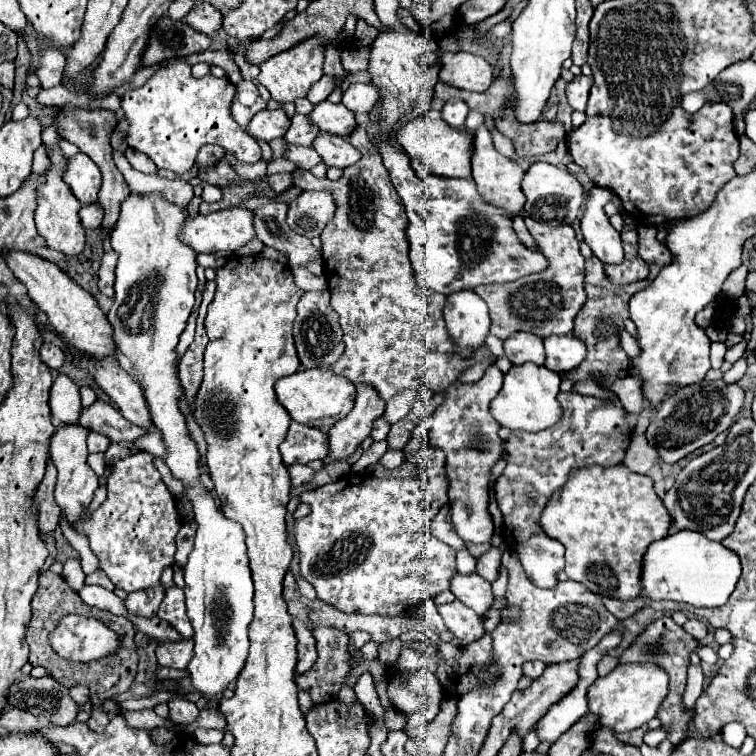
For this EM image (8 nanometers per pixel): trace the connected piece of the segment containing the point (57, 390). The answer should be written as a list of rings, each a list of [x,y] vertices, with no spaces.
[[[58,374],[50,390],[50,410],[56,422],[76,424],[82,404],[80,404],[80,386],[66,374]]]

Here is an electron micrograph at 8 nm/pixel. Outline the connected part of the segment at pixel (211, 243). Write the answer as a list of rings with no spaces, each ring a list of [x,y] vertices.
[[[228,208],[220,212],[210,212],[206,216],[198,214],[194,220],[186,220],[182,230],[182,240],[192,246],[194,252],[234,252],[254,238],[254,214],[246,208]]]

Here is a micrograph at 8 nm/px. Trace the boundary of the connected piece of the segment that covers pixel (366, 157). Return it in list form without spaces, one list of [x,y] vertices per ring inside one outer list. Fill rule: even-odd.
[[[358,124],[356,130],[348,136],[348,140],[362,152],[362,158],[344,170],[342,178],[336,182],[330,182],[328,178],[314,178],[308,170],[296,168],[294,170],[294,186],[300,186],[302,190],[332,190],[334,198],[338,202],[334,220],[322,230],[322,256],[324,256],[324,276],[328,280],[328,290],[332,294],[332,308],[340,314],[340,326],[344,330],[344,344],[346,350],[340,356],[340,360],[332,366],[334,374],[342,374],[352,384],[368,384],[374,386],[374,390],[380,394],[384,402],[394,398],[394,394],[400,394],[402,390],[418,390],[420,386],[428,386],[434,392],[446,392],[454,382],[460,380],[460,376],[474,364],[492,360],[496,362],[496,356],[490,352],[486,344],[478,348],[470,358],[462,358],[456,354],[454,340],[450,334],[446,334],[446,324],[442,318],[444,308],[444,294],[438,294],[430,288],[424,288],[424,294],[420,294],[422,286],[414,282],[414,270],[410,266],[408,256],[408,240],[406,240],[406,226],[408,218],[398,204],[396,214],[384,212],[384,198],[398,200],[398,194],[394,190],[394,184],[390,182],[390,174],[382,164],[382,156],[376,150],[376,146],[370,142],[366,134],[366,126]]]

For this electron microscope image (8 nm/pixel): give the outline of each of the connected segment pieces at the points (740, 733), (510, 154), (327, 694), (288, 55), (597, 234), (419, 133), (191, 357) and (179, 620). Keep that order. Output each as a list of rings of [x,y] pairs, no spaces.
[[[738,722],[726,724],[724,730],[722,730],[722,740],[724,740],[728,746],[732,746],[732,748],[740,748],[742,742],[744,742],[744,738],[746,738],[746,730],[744,730],[744,726],[738,724]]]
[[[494,128],[494,132],[492,132],[492,136],[494,136],[494,146],[496,146],[496,150],[500,152],[500,154],[504,154],[506,158],[516,158],[516,154],[514,154],[514,146],[512,146],[512,142],[506,138],[506,136],[502,136],[496,128]]]
[[[316,626],[312,630],[316,638],[318,660],[312,668],[296,676],[296,684],[310,692],[314,702],[336,700],[338,690],[348,674],[348,634],[332,626]]]
[[[314,36],[314,38],[306,38],[304,42],[292,46],[290,50],[284,50],[272,58],[268,58],[262,66],[260,66],[260,84],[268,88],[272,100],[276,102],[294,102],[296,98],[306,96],[308,88],[318,82],[322,78],[322,64],[324,64],[324,52],[326,52],[326,44]]]
[[[592,188],[580,224],[582,224],[584,242],[592,248],[596,258],[600,258],[604,264],[622,264],[624,248],[622,248],[620,232],[612,228],[608,216],[604,214],[604,204],[610,202],[612,198],[614,194],[610,190]]]
[[[426,114],[410,120],[396,134],[398,144],[406,150],[410,164],[419,178],[432,176],[448,176],[448,178],[466,178],[470,176],[470,156],[474,136],[466,132],[466,128],[452,128],[442,120],[434,120]]]
[[[206,282],[204,294],[202,294],[202,304],[200,304],[198,316],[196,316],[196,336],[194,336],[194,342],[188,346],[188,350],[182,356],[180,366],[178,366],[180,382],[182,382],[184,390],[186,390],[186,400],[188,400],[190,408],[194,408],[192,406],[194,396],[196,396],[198,386],[202,382],[202,354],[204,354],[204,348],[208,344],[208,336],[204,332],[204,318],[206,318],[206,308],[214,298],[214,290],[216,290],[214,282]]]
[[[178,586],[164,588],[164,600],[158,610],[158,618],[166,620],[172,628],[176,628],[184,638],[192,636],[192,626],[190,620],[186,618],[186,608],[184,608],[184,592]]]

